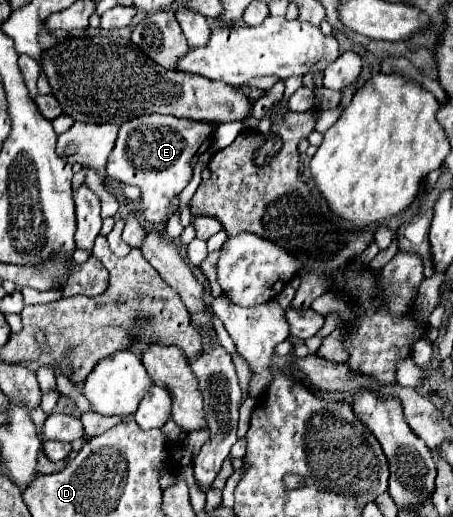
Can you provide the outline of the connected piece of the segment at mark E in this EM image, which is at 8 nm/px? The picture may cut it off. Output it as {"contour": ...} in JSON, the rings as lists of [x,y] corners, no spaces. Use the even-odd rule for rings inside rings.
{"contour":[[[143,115],[141,119],[131,119],[119,127],[119,137],[113,153],[107,159],[107,173],[113,179],[121,179],[125,185],[137,185],[141,189],[141,213],[147,223],[165,223],[169,219],[171,201],[187,187],[193,177],[193,169],[199,155],[207,149],[213,131],[209,123],[193,119],[177,119],[171,115]]]}

